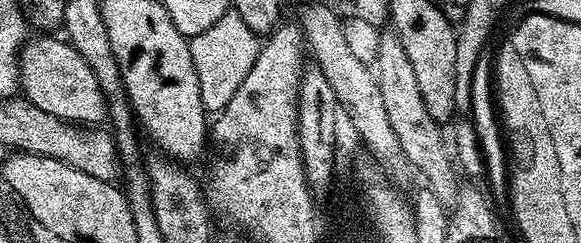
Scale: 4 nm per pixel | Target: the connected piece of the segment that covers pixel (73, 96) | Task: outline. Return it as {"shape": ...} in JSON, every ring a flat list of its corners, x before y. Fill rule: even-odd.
{"shape":[[56,36,36,37,29,39,24,44,18,58,18,65,20,67,19,83,25,98,44,112,58,116,59,119,66,122,84,126,101,125,107,119,108,104,105,100,105,94,100,89,98,80,95,79,94,72,91,71,89,64,73,48,72,44,65,39,52,38]]}

